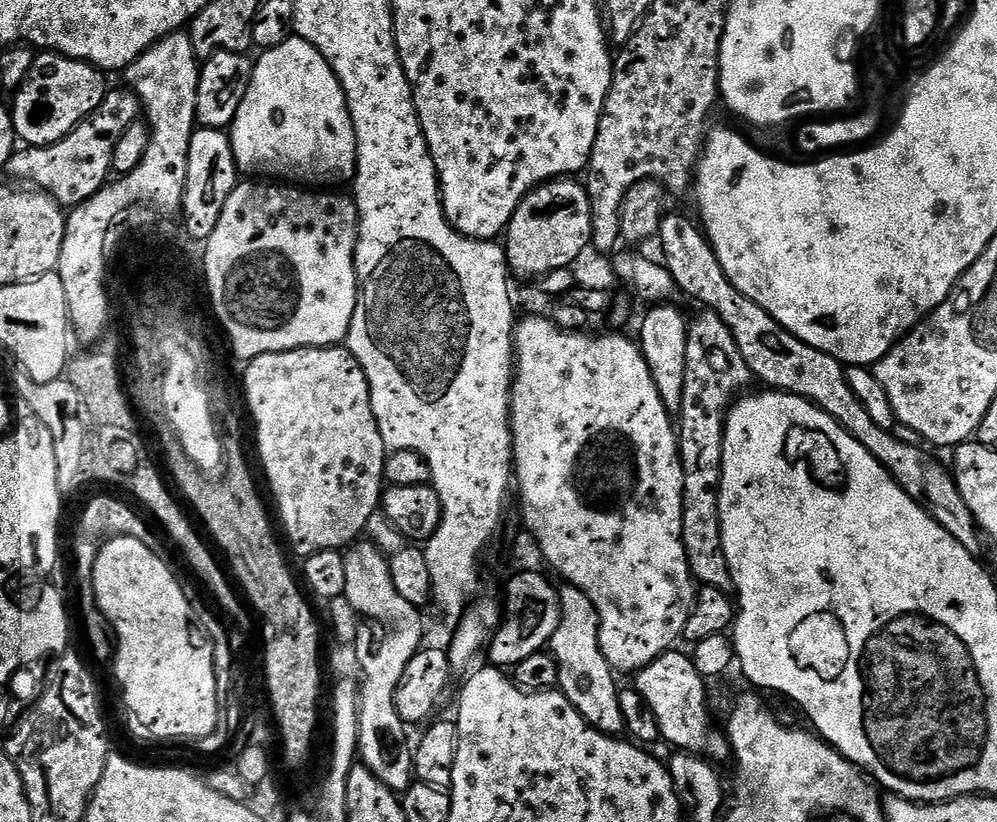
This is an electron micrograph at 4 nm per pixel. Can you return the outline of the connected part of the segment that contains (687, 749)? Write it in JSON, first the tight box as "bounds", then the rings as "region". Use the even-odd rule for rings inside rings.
{"bounds":[634,650,730,761],"region":[[[669,650],[663,652],[654,662],[650,662],[645,668],[635,673],[634,686],[646,698],[650,710],[654,710],[654,718],[658,718],[658,730],[660,740],[663,743],[673,744],[676,750],[684,754],[695,754],[707,758],[709,761],[729,759],[730,745],[728,737],[723,731],[720,732],[712,725],[712,712],[708,709],[708,692],[704,689],[706,685],[705,676],[695,668],[695,662],[691,655]]]}

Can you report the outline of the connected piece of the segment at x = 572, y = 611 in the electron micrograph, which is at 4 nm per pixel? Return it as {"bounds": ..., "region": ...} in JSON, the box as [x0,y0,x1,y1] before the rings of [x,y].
{"bounds":[550,586,625,737],"region":[[[564,586],[559,593],[560,621],[550,645],[551,656],[557,664],[559,691],[572,703],[574,710],[582,714],[587,724],[592,724],[607,736],[619,737],[625,726],[618,706],[618,676],[610,662],[606,662],[606,654],[602,654],[598,610],[594,610],[594,602],[577,588]]]}

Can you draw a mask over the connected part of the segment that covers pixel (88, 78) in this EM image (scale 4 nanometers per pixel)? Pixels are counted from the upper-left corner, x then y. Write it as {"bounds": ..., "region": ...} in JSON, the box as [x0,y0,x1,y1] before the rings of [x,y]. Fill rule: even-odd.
{"bounds":[10,51,110,148],"region":[[[41,51],[34,66],[30,66],[30,74],[24,79],[24,85],[15,93],[16,101],[10,104],[15,139],[41,148],[66,138],[66,134],[70,134],[78,122],[98,110],[102,98],[110,91],[110,84],[104,81],[104,76],[101,69],[85,60],[72,60],[59,52]]]}

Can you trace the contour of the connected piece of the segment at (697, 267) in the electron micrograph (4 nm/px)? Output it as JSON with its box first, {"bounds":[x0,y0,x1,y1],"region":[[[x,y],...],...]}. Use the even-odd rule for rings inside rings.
{"bounds":[656,213,981,557],"region":[[[667,213],[660,222],[656,238],[657,241],[660,240],[660,248],[663,254],[661,254],[662,262],[665,268],[670,270],[677,291],[681,295],[686,294],[688,297],[698,300],[704,304],[702,306],[705,309],[717,313],[722,318],[734,338],[734,342],[738,344],[738,350],[742,354],[746,366],[752,371],[753,377],[764,383],[761,385],[778,392],[789,392],[798,398],[806,398],[811,404],[818,406],[826,414],[830,414],[830,418],[834,418],[834,422],[838,422],[838,426],[842,426],[842,430],[846,430],[846,434],[850,434],[850,438],[862,442],[862,446],[866,446],[866,450],[870,450],[870,454],[875,460],[891,473],[896,484],[916,504],[926,509],[929,515],[933,516],[960,546],[965,547],[967,553],[974,557],[981,555],[980,531],[976,526],[976,520],[970,514],[969,507],[966,506],[965,499],[962,498],[961,492],[957,490],[955,477],[949,472],[949,469],[947,472],[930,453],[926,452],[925,447],[904,444],[904,442],[895,438],[892,432],[882,430],[882,426],[874,426],[870,414],[866,414],[866,406],[862,406],[862,402],[858,402],[858,398],[854,398],[854,392],[850,390],[845,365],[834,359],[830,354],[802,342],[802,338],[798,338],[793,332],[783,328],[771,314],[762,310],[762,306],[758,306],[758,302],[750,302],[750,298],[746,298],[746,294],[742,294],[733,286],[726,278],[707,237],[694,220],[692,222],[680,214]]]}

